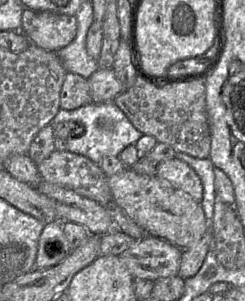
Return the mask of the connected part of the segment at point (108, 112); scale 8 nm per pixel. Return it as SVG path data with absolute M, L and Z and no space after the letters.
M113 100L101 103L89 103L73 110L60 108L52 120L53 124L72 121L81 125L84 129L82 135L69 136L66 139L67 150L89 158L96 164L100 164L106 156L118 156L129 145L135 145L143 136L130 122L125 113L113 102Z

